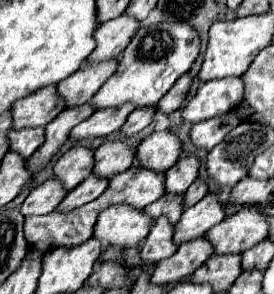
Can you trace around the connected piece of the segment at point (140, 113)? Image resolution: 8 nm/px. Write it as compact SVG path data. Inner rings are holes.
M152 106L152 108L136 108L128 116L128 120L122 124L120 134L122 136L134 136L134 134L138 134L142 128L146 128L152 122L154 112L156 112L156 106Z

